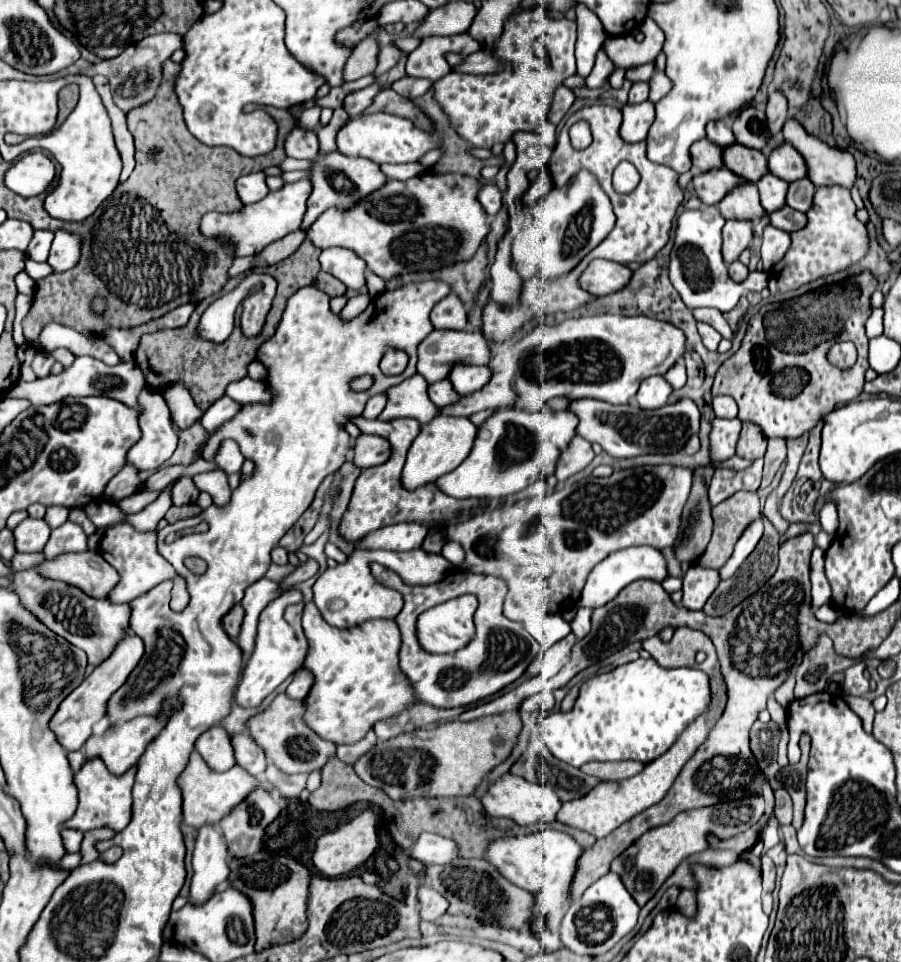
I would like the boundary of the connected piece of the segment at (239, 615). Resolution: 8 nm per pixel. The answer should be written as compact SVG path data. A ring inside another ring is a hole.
M234 605L230 613L226 613L226 617L222 619L222 627L228 633L230 639L238 639L240 627L242 627L242 619L244 619L244 609L242 605Z

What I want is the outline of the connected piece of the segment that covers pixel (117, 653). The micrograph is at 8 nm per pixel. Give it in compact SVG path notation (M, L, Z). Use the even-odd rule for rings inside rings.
M128 635L124 637L118 647L114 649L114 653L106 659L106 663L100 663L58 707L58 711L54 713L54 717L50 719L50 731L54 731L58 743L66 749L66 751L78 751L86 739L92 735L92 727L96 721L100 721L106 713L106 703L110 699L110 695L114 695L114 691L118 691L118 687L122 687L128 679L128 675L132 673L132 669L138 665L140 657L144 653L144 643L138 635Z

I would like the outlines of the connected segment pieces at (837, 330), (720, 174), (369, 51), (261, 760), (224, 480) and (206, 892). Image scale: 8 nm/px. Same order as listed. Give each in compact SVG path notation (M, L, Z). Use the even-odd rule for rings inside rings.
M862 271L842 283L804 293L800 297L776 303L764 303L760 311L748 321L746 335L740 349L730 355L718 369L712 395L730 395L738 403L738 419L758 423L766 437L800 437L810 431L826 413L836 409L838 403L854 401L864 387L864 373L868 369L868 337L864 323L870 317L870 295L878 287L878 279L870 271ZM852 341L858 349L858 361L852 369L842 371L828 363L826 353L834 343Z
M720 167L718 171L706 171L706 173L696 173L692 177L692 185L694 191L698 195L698 199L704 205L716 205L718 199L722 199L732 187L736 187L738 183L742 183L744 179L734 175L730 169Z
M376 35L364 39L354 51L350 53L346 65L344 65L344 81L356 81L364 75L372 75L378 63L378 45Z
M236 733L236 735L230 735L230 741L232 741L232 747L234 747L234 757L236 757L236 763L240 767L244 767L250 775L254 777L262 777L262 773L266 771L266 755L264 751L250 739L250 735L246 733Z
M222 469L198 473L198 475L194 475L194 483L200 491L210 493L214 499L214 505L218 505L218 507L226 505L232 495L232 489L228 487L228 475Z
M202 825L198 829L196 847L194 847L194 877L190 887L190 903L204 903L214 895L214 887L228 877L228 847L222 839L222 831L216 825Z

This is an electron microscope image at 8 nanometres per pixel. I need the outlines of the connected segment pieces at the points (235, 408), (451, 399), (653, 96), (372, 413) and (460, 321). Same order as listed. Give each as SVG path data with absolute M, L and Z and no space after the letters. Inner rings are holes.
M222 397L222 399L216 399L202 415L202 425L206 427L208 433L212 433L212 429L216 429L218 425L222 425L226 419L232 419L238 411L240 411L240 403L236 403L234 399L230 397Z
M442 379L442 381L438 381L438 383L428 385L428 395L430 395L430 401L432 401L436 407L444 407L444 405L456 403L458 397L460 397L460 395L454 391L454 387L450 385L448 379Z
M662 71L654 73L652 79L648 81L648 85L650 85L648 101L652 101L652 103L658 103L660 97L664 97L670 91L670 79L666 79L666 75Z
M386 393L374 395L374 397L366 403L366 409L364 409L362 417L366 417L366 419L376 419L376 417L382 413L384 405L386 405Z
M450 293L432 309L430 319L436 329L466 329L468 311L458 295Z

